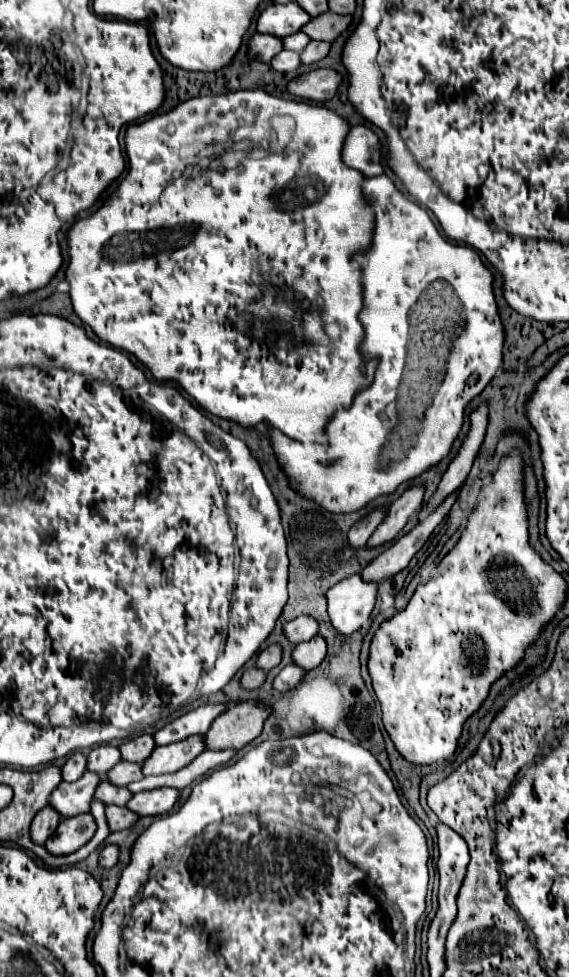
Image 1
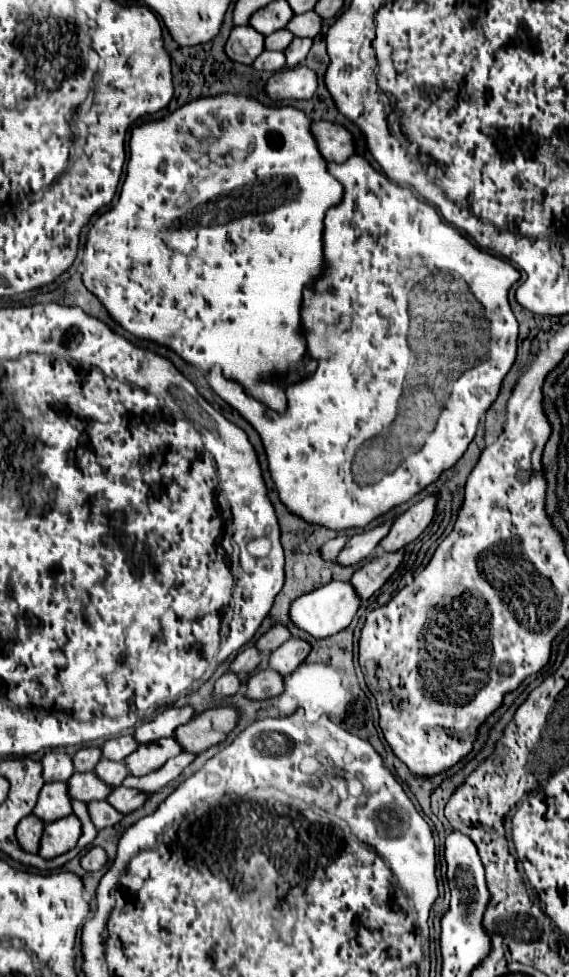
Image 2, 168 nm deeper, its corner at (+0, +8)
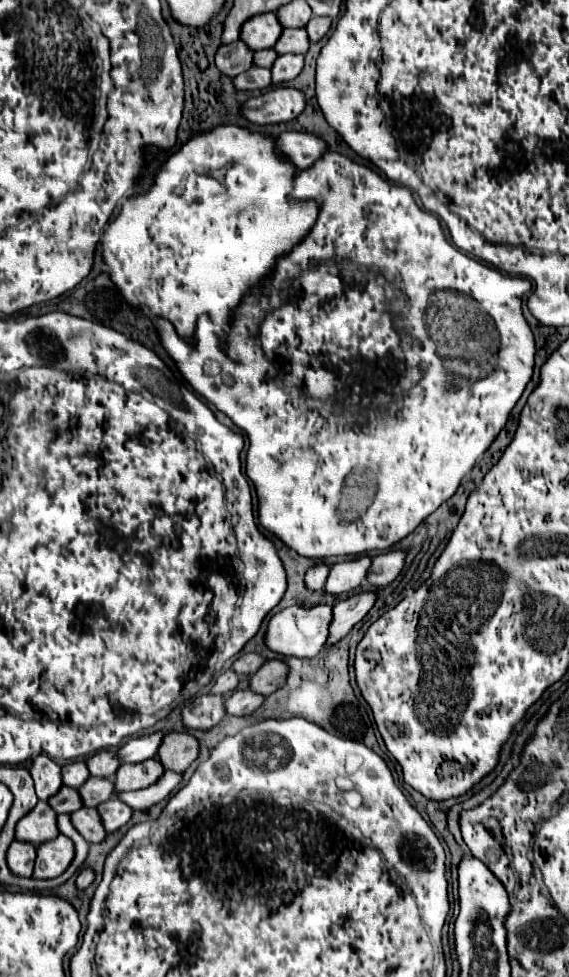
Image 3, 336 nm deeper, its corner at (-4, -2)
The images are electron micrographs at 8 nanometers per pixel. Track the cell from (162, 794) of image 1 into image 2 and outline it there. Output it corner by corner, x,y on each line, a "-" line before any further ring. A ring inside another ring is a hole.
115,787
109,797
107,797
107,803
111,807
115,807
119,813
127,815
135,809
139,809
147,799
147,793
143,791
137,791
137,789
127,789
127,787

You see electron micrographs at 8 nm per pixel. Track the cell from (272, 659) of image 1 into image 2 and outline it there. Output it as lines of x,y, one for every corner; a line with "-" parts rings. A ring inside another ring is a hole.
245,647
241,653
237,653
237,657
231,661
229,671
237,673
237,675
247,675
251,671
255,671
255,667
259,665
259,651
253,647

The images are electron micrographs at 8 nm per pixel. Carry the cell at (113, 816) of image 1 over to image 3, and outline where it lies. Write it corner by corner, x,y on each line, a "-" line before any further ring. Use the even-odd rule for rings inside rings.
81,807
71,815
71,821
75,829
89,841
89,843
101,843
107,837
107,831
103,827
103,821
99,817
99,811
95,807

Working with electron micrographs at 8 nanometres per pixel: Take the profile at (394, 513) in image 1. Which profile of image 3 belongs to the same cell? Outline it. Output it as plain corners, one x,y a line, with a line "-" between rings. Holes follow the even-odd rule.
361,555
351,561
335,563
331,567
331,573
325,583
325,591
339,595
339,593
349,593
361,585
361,581
367,577
367,571
371,567
371,559

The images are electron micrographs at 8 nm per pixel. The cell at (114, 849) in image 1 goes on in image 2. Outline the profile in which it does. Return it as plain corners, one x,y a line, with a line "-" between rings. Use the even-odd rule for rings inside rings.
91,847
83,857
81,857
81,867
85,871
99,871
107,861
107,855
101,847

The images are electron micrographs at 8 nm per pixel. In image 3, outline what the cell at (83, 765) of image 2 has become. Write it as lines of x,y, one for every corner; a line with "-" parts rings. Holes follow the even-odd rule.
75,761
63,767
63,785
79,789
89,779
89,769
85,761

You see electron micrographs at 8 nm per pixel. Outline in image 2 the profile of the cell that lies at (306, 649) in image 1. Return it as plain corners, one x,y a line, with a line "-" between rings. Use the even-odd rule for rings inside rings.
289,639
279,649
275,649
269,657
269,669
277,671
279,675
293,673
309,655
309,643
305,639

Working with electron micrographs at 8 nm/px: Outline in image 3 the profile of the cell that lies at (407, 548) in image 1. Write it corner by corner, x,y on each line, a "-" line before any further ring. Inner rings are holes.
377,591
353,593
351,597
339,601
335,605
335,621
331,621
331,641
327,641
327,645
345,637
351,631
351,627
371,611
375,601
377,601

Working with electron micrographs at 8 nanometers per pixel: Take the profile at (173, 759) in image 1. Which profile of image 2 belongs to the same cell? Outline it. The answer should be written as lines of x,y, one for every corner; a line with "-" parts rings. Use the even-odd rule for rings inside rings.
173,737
159,739
153,743
147,743
147,745
139,745
135,749
135,753
125,757
125,765
131,775
143,777
143,775
159,769
167,759
171,759
179,753
181,753
181,747

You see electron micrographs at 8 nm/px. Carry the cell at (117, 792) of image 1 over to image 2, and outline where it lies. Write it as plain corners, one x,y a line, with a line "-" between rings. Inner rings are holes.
75,771
67,779
67,789
69,789
69,797
83,803
89,803
93,799
105,799
111,793
111,787
99,781
95,773
79,773
79,771

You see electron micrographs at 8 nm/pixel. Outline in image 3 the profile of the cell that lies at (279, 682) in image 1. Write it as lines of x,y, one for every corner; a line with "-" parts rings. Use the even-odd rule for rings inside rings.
243,689
243,691
235,691
225,707
227,707
227,713
229,715
253,715
265,701
265,695
259,695
251,689

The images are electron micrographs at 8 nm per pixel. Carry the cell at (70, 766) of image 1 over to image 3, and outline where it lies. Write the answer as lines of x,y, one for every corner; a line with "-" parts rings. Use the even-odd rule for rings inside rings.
47,755
35,757
29,769
33,773
35,793
37,793
39,799
49,799
55,793
59,793
59,789
63,787
61,767
53,759
49,759

